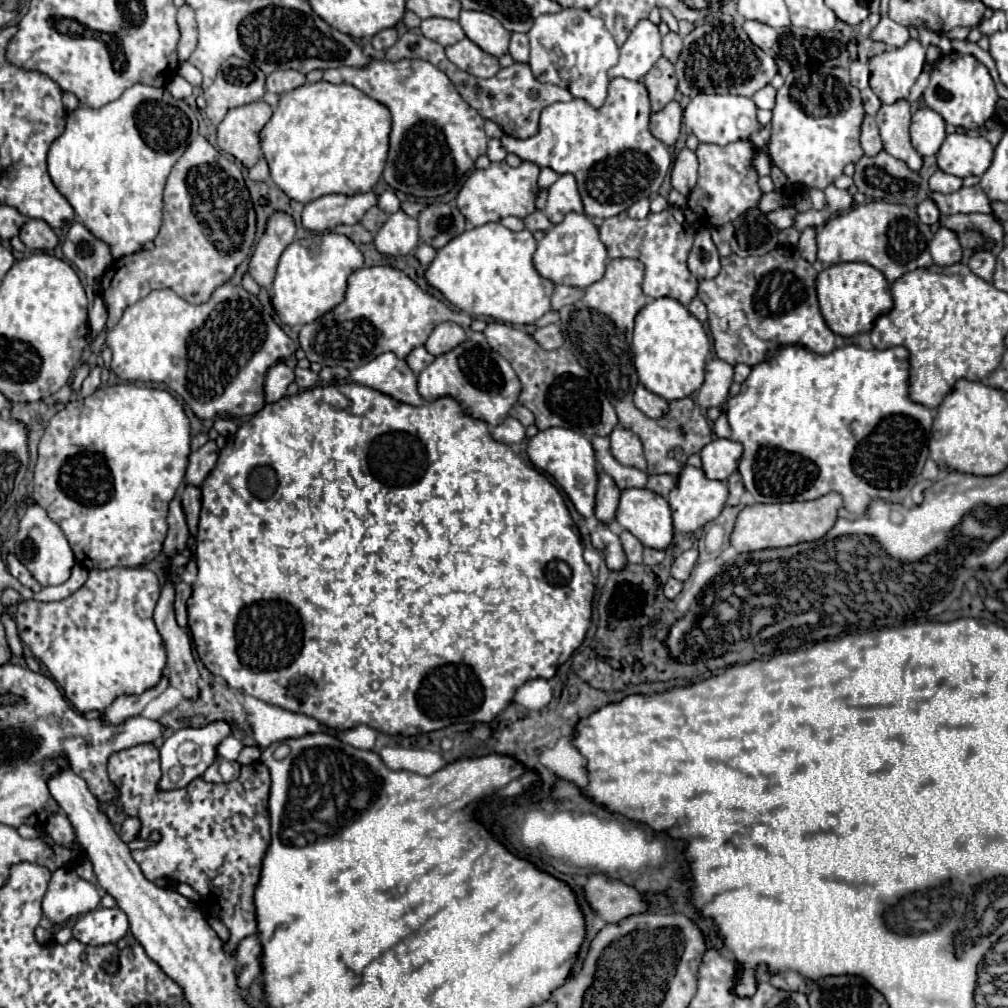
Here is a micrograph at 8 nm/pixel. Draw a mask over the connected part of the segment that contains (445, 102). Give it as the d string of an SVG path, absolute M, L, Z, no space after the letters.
M370 60L362 68L350 68L340 66L332 70L324 70L324 80L332 84L352 84L358 90L364 90L370 98L382 102L388 106L392 114L392 132L390 132L390 152L384 168L384 180L404 194L412 194L418 198L438 198L452 190L458 180L474 168L474 162L478 156L486 154L488 136L484 132L484 118L470 108L462 96L458 96L458 90L450 82L450 78L440 70L434 68L428 60Z

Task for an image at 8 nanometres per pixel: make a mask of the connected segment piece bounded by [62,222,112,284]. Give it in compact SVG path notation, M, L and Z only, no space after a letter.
M78 222L72 224L72 228L68 230L62 250L64 256L70 258L78 266L78 270L82 270L88 278L96 280L96 284L102 278L108 264L112 262L110 246L96 238L84 224Z

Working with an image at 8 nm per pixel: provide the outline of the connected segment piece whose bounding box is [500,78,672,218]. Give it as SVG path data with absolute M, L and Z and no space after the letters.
M614 78L608 86L608 98L602 108L592 108L586 100L570 100L570 102L556 102L542 110L538 132L530 138L514 138L514 136L502 136L502 146L520 156L526 162L538 164L540 168L552 168L556 174L572 174L578 182L578 192L584 202L584 212L588 216L596 218L612 218L630 204L638 202L640 198L652 198L658 188L662 186L666 174L670 172L670 152L668 148L656 140L648 130L648 118L650 118L650 100L646 86L642 82L626 80L626 78Z

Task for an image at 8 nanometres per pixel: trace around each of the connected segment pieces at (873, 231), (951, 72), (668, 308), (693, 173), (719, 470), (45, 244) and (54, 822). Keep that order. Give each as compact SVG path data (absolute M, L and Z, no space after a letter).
M882 200L852 206L848 212L830 218L824 228L816 232L818 260L824 266L834 266L840 262L866 262L878 268L890 284L906 272L932 264L930 240L930 228L918 220L918 214L912 208Z
M950 52L954 56L944 56L934 66L930 74L930 84L924 90L924 102L928 108L938 112L948 124L960 126L966 130L978 130L984 126L996 112L996 88L992 82L992 76L988 74L988 68L980 64L970 54Z
M658 298L646 304L634 326L634 364L640 384L664 400L680 400L702 386L704 366L710 356L710 340L702 324L686 310L684 304L670 298Z
M684 148L678 154L672 168L672 188L688 196L688 192L696 184L696 178L698 178L698 158L692 150Z
M716 438L708 446L702 448L702 470L710 480L726 480L738 468L738 460L742 456L742 444Z
M44 220L26 222L20 230L20 240L26 244L26 248L42 250L42 252L50 252L58 246L58 238L54 230Z
M58 810L54 816L50 816L50 820L46 824L46 832L62 846L68 846L74 842L74 828L70 826L70 822L62 810Z

